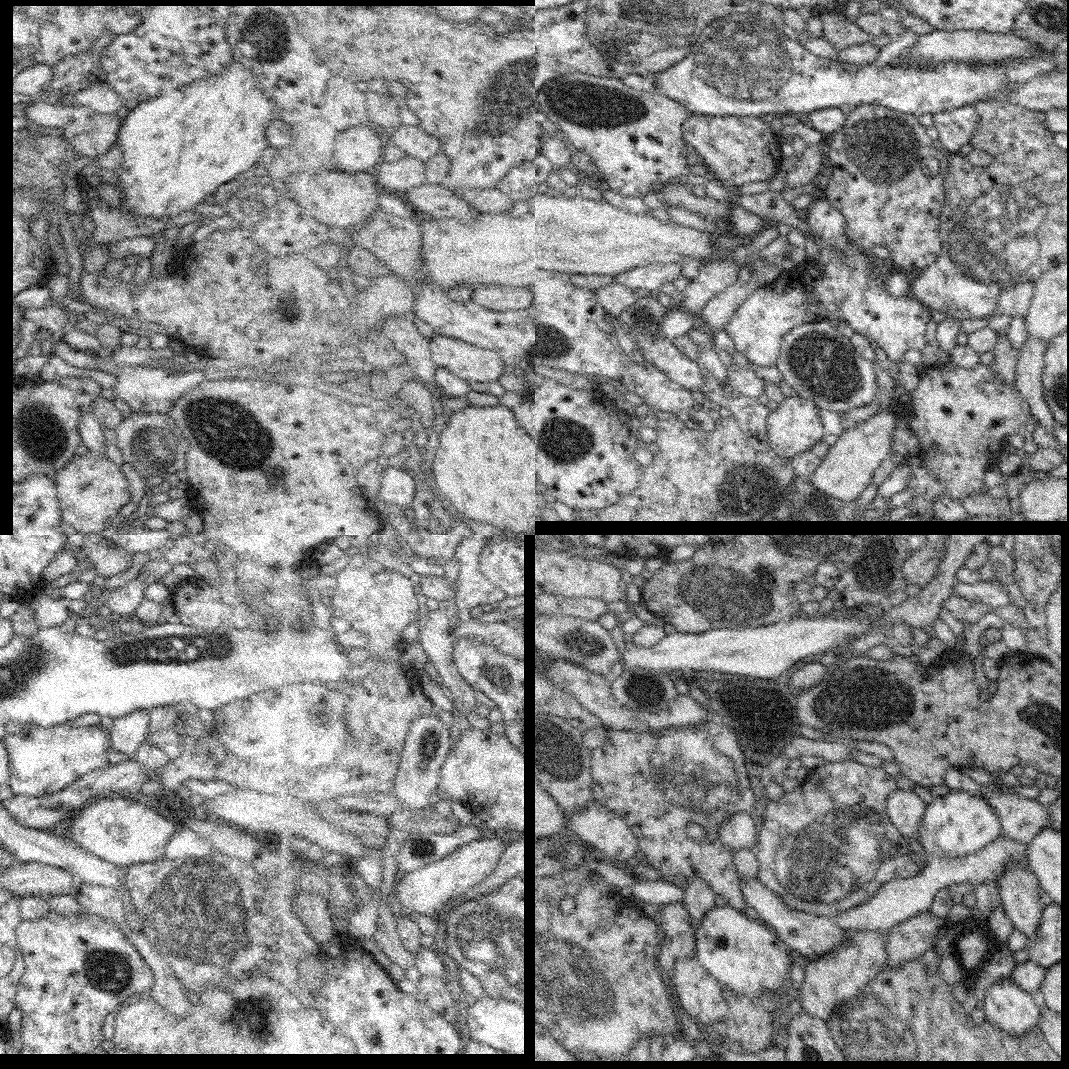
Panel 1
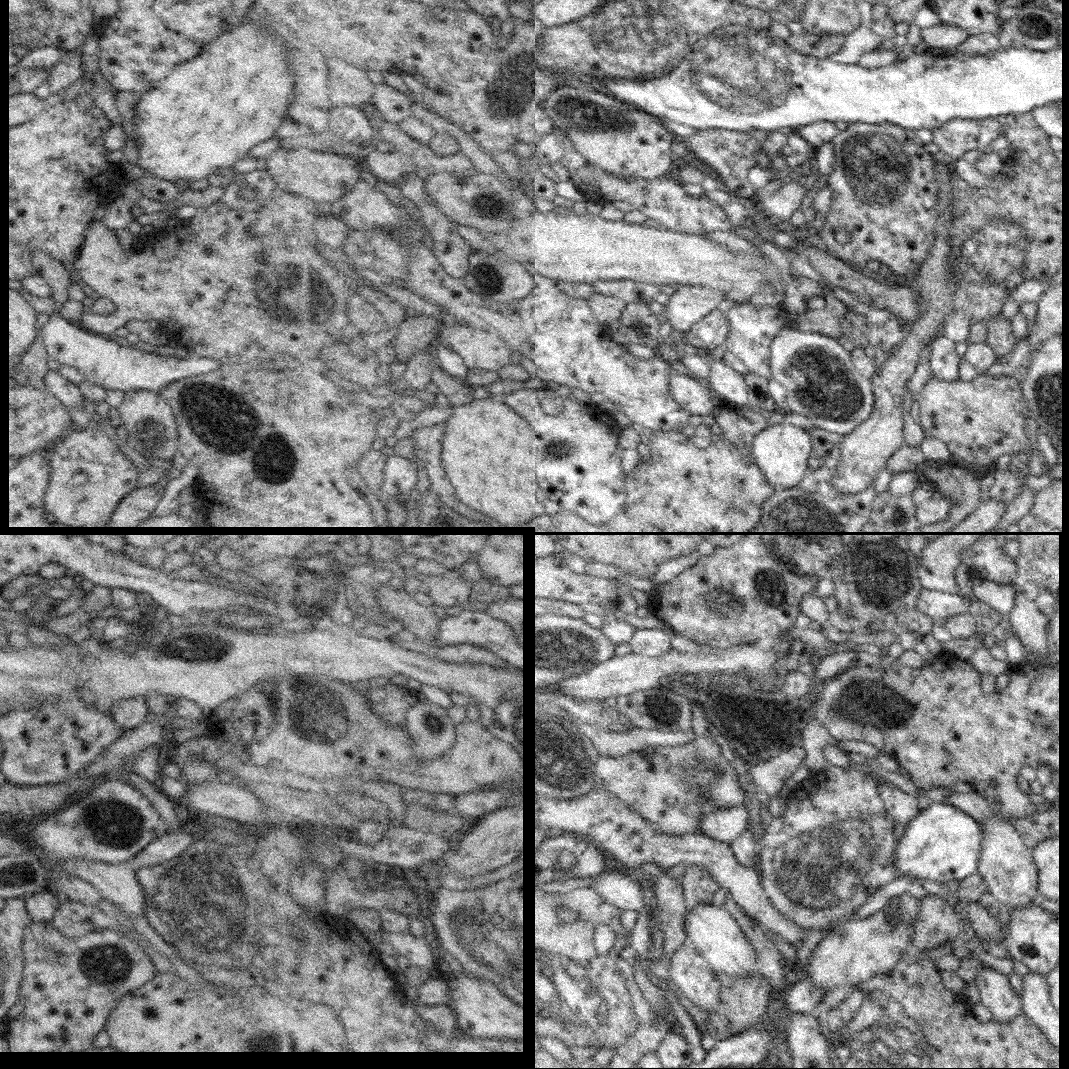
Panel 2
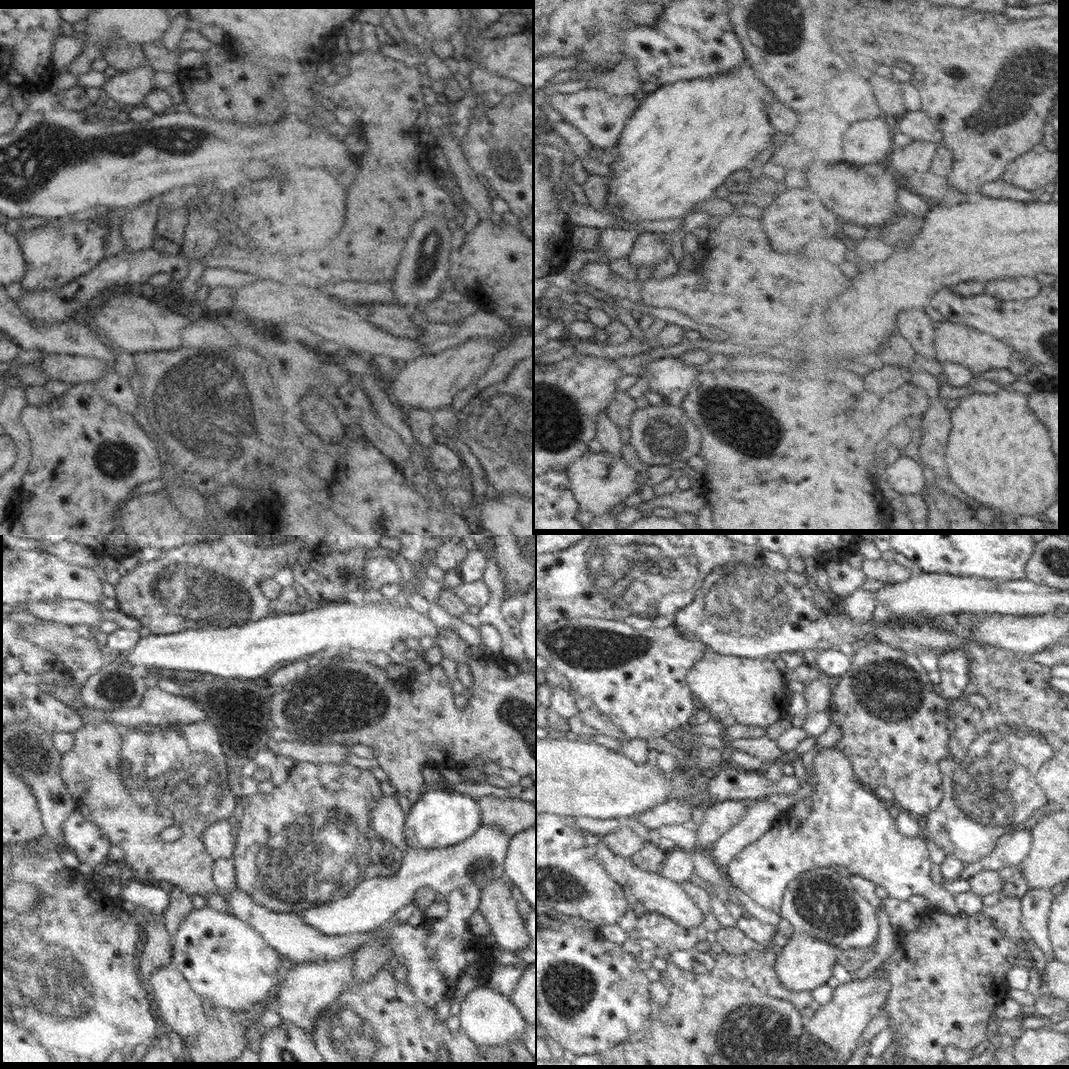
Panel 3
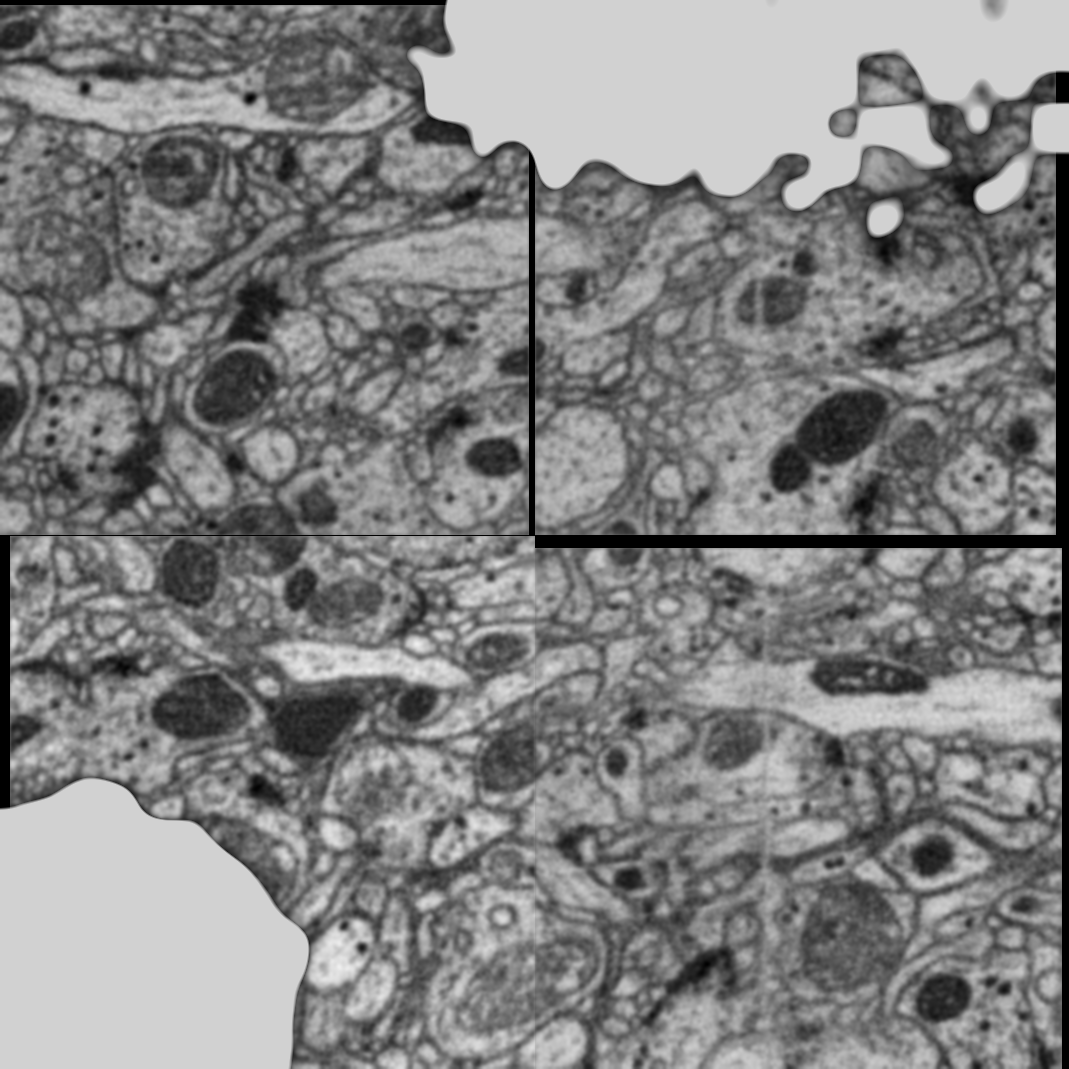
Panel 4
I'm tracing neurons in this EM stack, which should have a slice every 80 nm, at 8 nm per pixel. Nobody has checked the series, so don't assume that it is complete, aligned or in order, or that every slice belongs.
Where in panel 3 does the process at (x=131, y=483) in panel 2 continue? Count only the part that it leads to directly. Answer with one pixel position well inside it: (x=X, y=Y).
(x=599, y=482)

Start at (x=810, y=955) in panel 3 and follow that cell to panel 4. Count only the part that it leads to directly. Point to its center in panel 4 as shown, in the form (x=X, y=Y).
(x=268, y=453)

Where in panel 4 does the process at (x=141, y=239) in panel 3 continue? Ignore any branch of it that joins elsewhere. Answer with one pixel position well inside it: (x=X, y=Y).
(x=922, y=751)

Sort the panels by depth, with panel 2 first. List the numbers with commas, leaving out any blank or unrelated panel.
2, 4, 1, 3

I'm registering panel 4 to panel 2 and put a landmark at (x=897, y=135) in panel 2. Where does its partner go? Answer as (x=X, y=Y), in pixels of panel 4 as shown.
(x=158, y=142)

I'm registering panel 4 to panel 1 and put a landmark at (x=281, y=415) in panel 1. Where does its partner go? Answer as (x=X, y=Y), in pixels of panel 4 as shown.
(x=786, y=410)

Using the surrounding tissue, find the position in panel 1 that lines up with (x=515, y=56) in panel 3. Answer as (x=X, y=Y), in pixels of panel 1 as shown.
(x=507, y=567)

